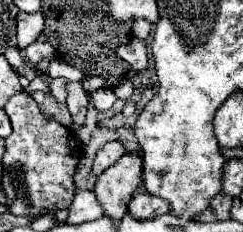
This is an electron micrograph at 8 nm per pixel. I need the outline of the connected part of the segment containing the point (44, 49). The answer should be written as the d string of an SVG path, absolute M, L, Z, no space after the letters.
M35 41L25 49L26 58L35 65L45 58L53 59L55 54L51 43L41 43L41 41Z

